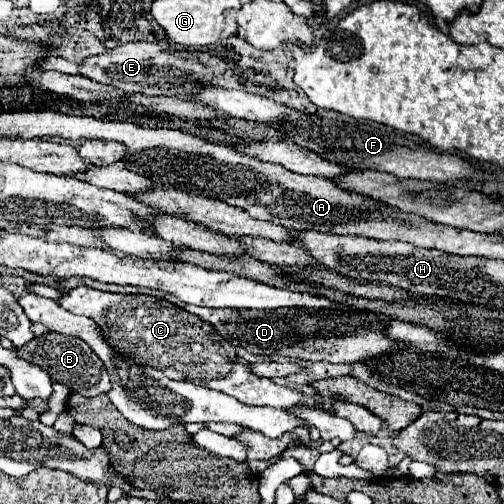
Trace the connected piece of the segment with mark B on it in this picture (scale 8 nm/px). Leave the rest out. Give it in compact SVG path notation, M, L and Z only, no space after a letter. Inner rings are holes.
M46 333L42 337L32 339L22 351L18 351L22 357L30 359L30 363L38 363L40 367L46 367L46 371L52 375L54 381L64 383L70 387L70 391L80 393L84 397L94 397L100 393L110 391L110 379L104 363L98 359L98 355L78 337L62 335L62 333Z

